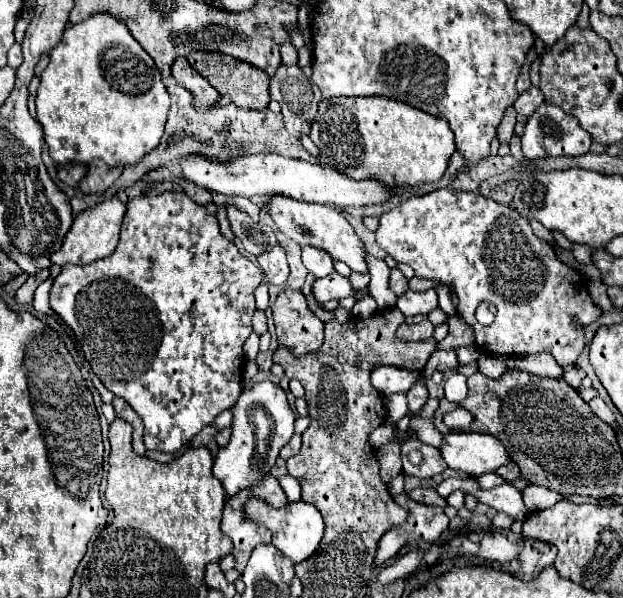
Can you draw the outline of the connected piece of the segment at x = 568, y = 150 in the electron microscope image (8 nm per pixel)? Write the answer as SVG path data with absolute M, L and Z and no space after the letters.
M544 102L528 118L526 128L524 128L524 136L522 136L522 152L528 160L546 158L546 156L581 156L589 151L591 144L590 134L580 130L580 126L576 124L576 120L572 120L572 116L560 112L560 108L548 104L548 102Z

